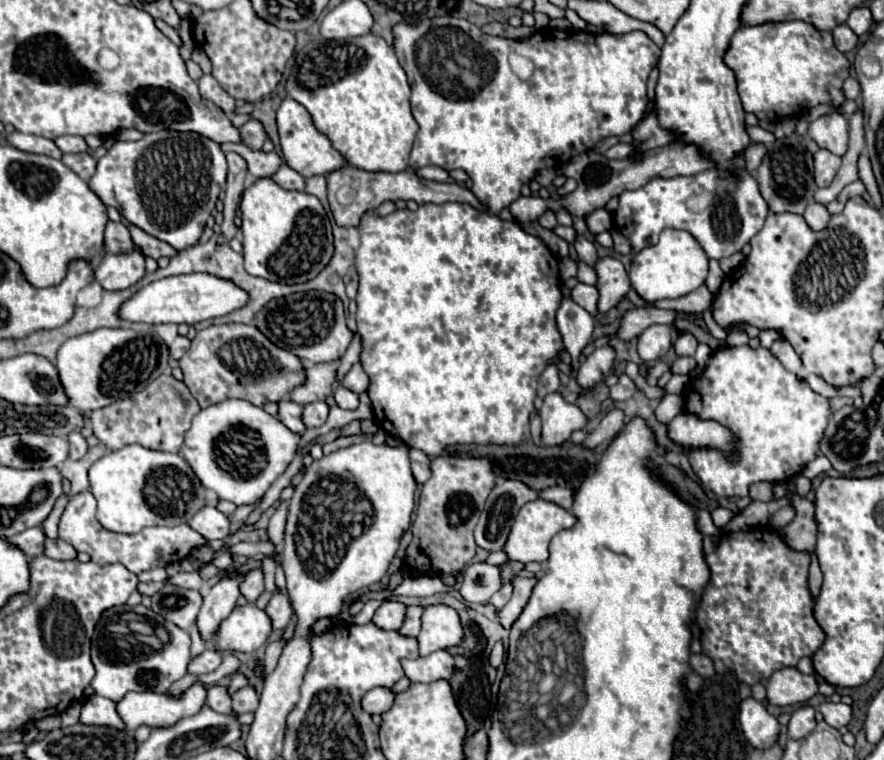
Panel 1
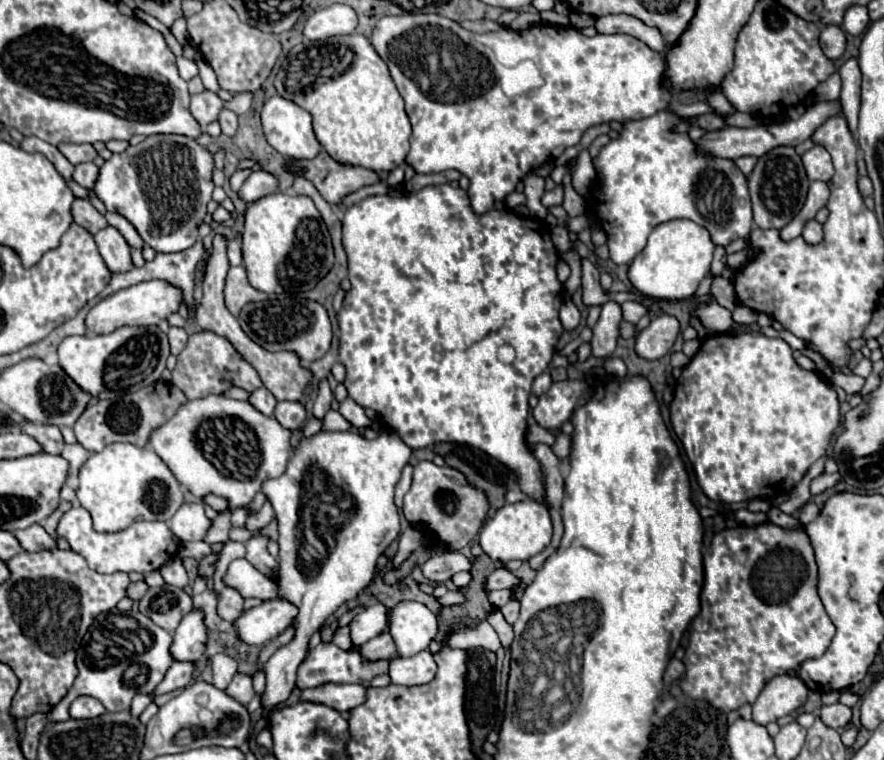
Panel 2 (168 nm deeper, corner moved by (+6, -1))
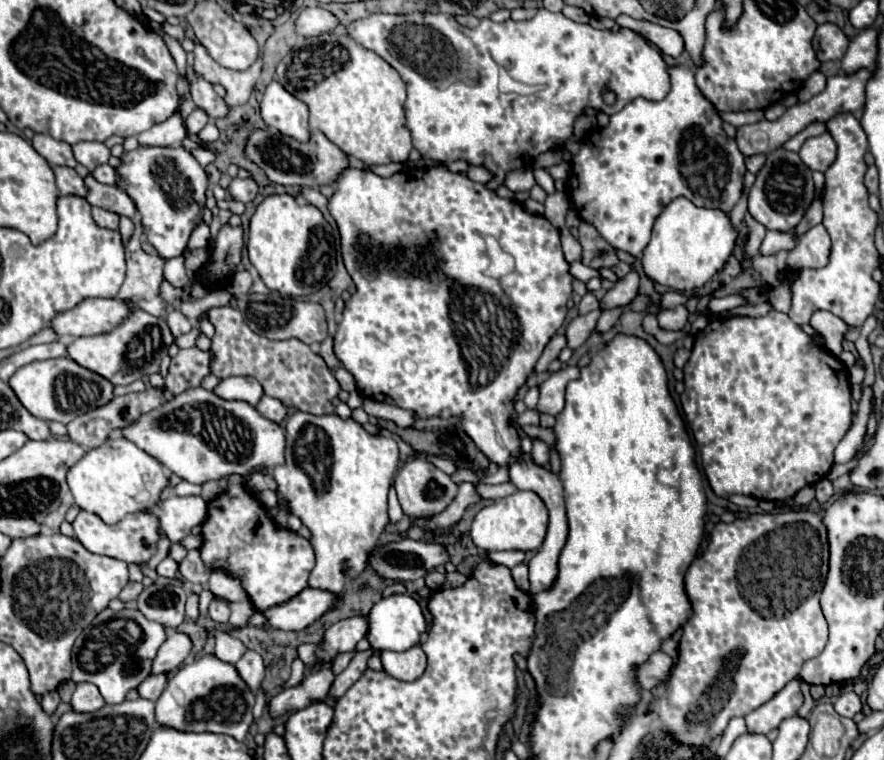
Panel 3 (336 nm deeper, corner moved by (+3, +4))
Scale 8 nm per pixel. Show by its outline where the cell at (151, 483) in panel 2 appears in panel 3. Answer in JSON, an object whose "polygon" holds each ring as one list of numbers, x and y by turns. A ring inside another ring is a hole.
{"polygon":[[113,434,109,436,99,448,93,448,89,450,75,466,69,468,69,474,67,474,67,482,69,482,69,488,73,492,73,498,75,498,75,504,87,512,93,512,97,514,105,524,117,524,125,514,131,514,131,512,139,512,139,510,147,510,151,506,155,506,161,498,161,492,169,486,169,476,163,468,163,464,149,456,147,452,139,450,133,442,129,442,125,436,119,436,119,434]]}

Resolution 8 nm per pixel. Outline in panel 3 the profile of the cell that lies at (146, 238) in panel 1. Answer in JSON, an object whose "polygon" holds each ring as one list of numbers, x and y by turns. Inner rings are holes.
{"polygon":[[91,174,85,178,85,186,89,190,87,202,91,206,99,206,103,210,109,210,109,212,115,212,115,214,127,216,127,218,135,216,135,206,131,202,131,198,125,192,121,192,117,186,99,184]]}

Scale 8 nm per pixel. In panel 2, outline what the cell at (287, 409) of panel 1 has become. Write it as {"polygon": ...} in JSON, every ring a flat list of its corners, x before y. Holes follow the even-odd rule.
{"polygon":[[258,387,256,391,252,391,250,397,248,397,248,401,250,401,260,413,272,417,274,407,276,407,276,399,274,399,274,395,270,395,270,391,266,391,266,387]]}

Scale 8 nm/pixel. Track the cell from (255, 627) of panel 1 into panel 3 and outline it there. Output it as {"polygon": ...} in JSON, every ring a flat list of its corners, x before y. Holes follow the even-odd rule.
{"polygon":[[305,588,291,600,271,606,261,614,267,618,267,628,277,630,303,630,337,606,335,594]]}

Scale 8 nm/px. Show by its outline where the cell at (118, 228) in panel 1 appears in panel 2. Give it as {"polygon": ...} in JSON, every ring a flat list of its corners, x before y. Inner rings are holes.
{"polygon":[[74,197,74,203,72,203,72,217,78,225,86,227,92,235,98,233,102,227,106,227,106,219,102,213,98,213,86,199,80,199,80,197]]}

